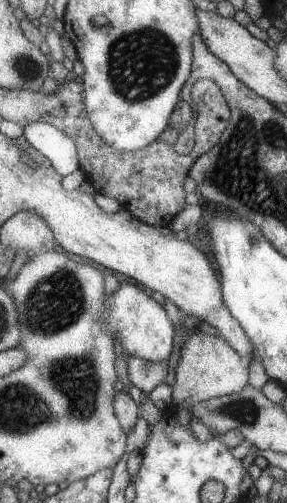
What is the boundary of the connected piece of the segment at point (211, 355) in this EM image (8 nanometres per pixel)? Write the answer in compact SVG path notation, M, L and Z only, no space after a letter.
M196 331L184 341L176 368L173 403L182 409L189 409L195 403L237 394L246 388L248 369L242 369L240 355L225 338Z

